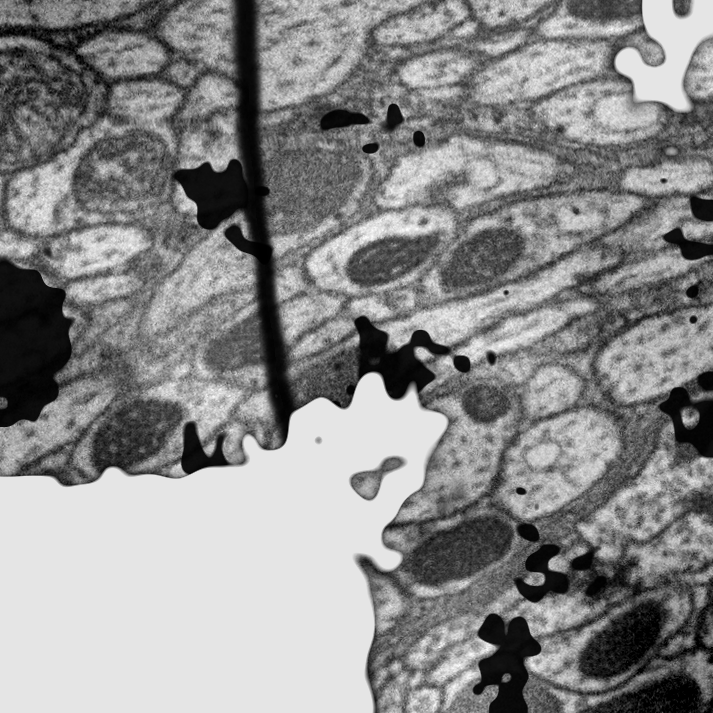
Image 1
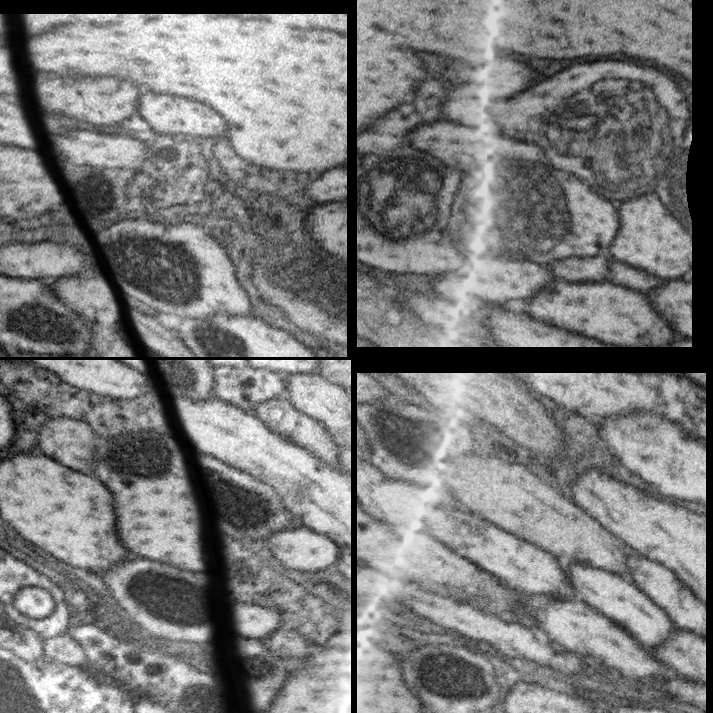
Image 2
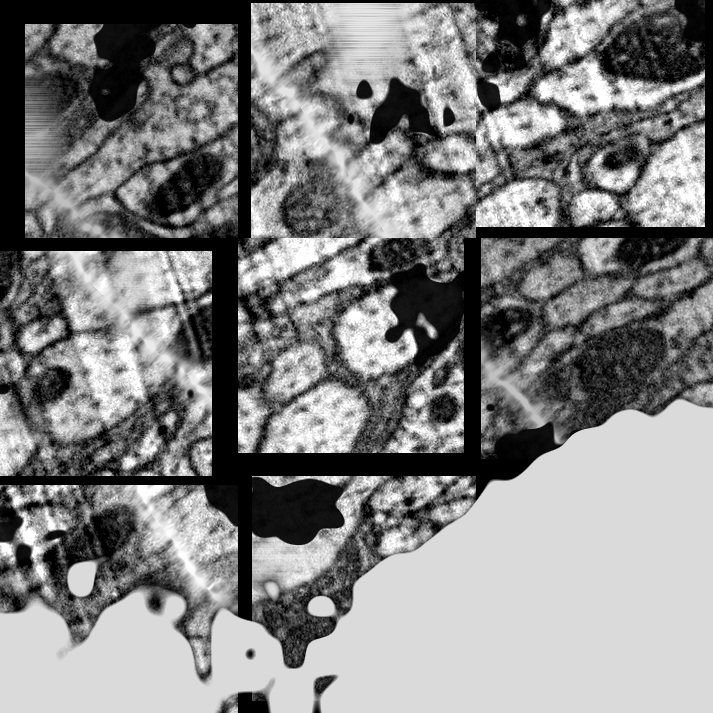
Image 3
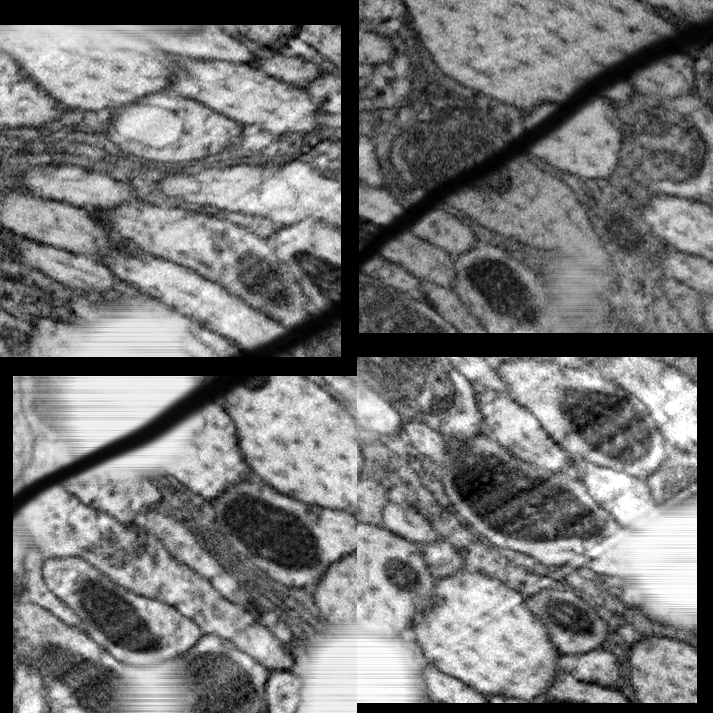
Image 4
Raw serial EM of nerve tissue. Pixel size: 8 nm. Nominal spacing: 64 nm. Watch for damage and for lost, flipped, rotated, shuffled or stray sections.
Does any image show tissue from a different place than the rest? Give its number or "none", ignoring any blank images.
none

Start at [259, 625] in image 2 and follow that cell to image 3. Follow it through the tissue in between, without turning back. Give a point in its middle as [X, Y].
[35, 337]

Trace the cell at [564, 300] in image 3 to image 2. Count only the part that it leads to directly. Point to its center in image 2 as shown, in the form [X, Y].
[330, 404]

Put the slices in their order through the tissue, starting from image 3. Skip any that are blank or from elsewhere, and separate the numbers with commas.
3, 4, 1, 2

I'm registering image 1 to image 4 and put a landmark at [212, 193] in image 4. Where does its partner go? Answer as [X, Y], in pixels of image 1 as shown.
[548, 175]

